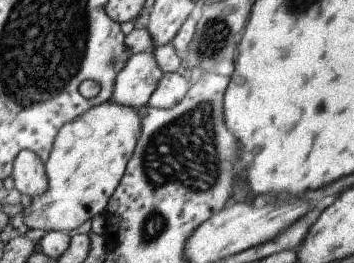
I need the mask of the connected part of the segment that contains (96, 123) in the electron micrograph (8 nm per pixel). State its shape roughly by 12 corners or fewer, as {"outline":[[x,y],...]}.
{"outline":[[104,101],[65,122],[22,209],[31,230],[101,214],[140,134]]}

